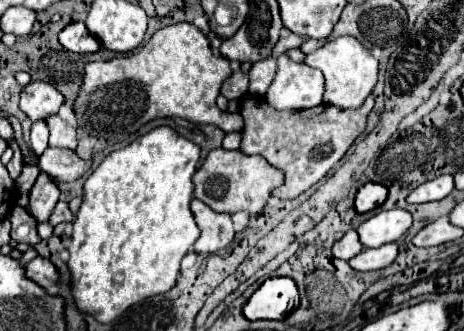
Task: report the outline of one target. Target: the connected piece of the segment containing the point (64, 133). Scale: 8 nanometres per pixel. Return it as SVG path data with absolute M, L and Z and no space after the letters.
M48 116L44 120L48 124L48 130L50 130L50 146L56 146L56 148L70 148L74 150L76 144L78 144L78 138L76 138L76 128L72 128L70 124L66 124L60 116Z

